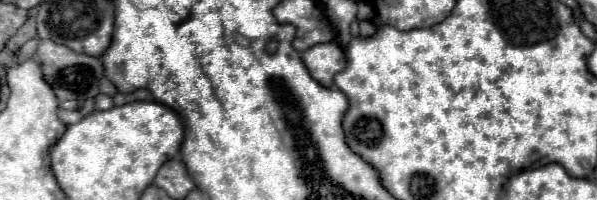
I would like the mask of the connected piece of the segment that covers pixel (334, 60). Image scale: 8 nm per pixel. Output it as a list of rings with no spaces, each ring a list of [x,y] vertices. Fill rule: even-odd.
[[[335,42],[315,44],[313,48],[301,52],[301,60],[309,74],[323,86],[333,86],[333,76],[347,64],[343,48],[339,48]]]

